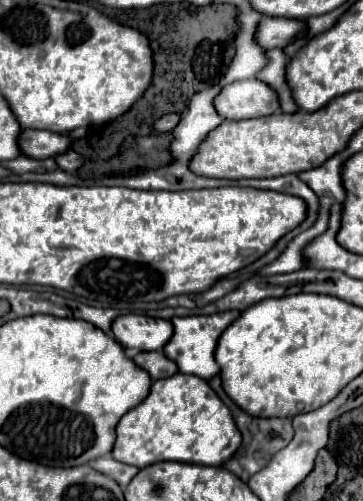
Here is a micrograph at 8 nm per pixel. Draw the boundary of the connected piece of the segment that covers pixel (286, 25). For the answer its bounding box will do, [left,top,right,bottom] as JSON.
[255,17,305,49]

